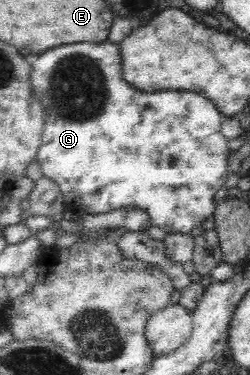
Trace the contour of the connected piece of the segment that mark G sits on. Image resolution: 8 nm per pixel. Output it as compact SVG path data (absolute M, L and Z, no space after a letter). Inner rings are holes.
M104 41L104 43L100 43L100 45L94 45L94 43L76 43L76 45L60 45L60 47L56 47L56 49L48 49L48 51L44 51L36 61L34 61L34 65L32 65L32 77L30 77L32 81L32 89L34 97L36 97L36 101L44 108L44 129L42 130L42 141L41 145L37 151L36 163L40 167L43 173L43 177L52 181L54 185L60 190L60 195L65 197L65 203L69 206L73 203L74 207L78 207L85 211L86 214L89 215L102 215L102 213L108 213L109 211L122 209L125 207L136 207L138 209L144 210L148 216L150 216L151 225L158 227L166 227L166 225L172 225L172 223L168 223L168 213L176 213L176 233L188 234L190 231L200 226L207 218L212 217L213 213L216 209L216 193L225 186L226 179L228 178L230 171L228 169L228 157L231 154L228 149L228 142L224 139L224 136L221 132L222 120L225 118L220 110L216 108L216 106L203 95L199 93L192 93L188 90L158 90L156 93L146 93L146 91L140 91L140 89L136 89L136 87L132 86L130 82L124 79L122 73L122 58L120 55L120 48L118 44L110 43L110 41Z

